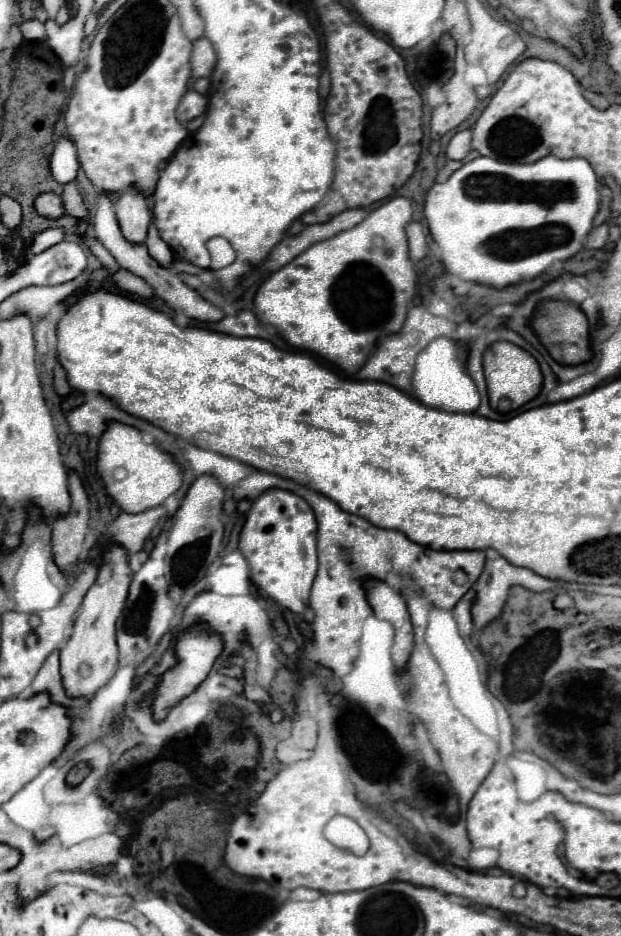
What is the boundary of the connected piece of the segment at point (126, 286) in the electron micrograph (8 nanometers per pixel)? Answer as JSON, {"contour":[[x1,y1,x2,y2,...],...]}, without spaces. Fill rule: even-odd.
{"contour":[[117,269,115,273,111,273,111,281,121,291,127,291,127,293,135,293,135,295,141,295,141,297,153,297,155,295,153,287,143,277,137,277,127,269]]}

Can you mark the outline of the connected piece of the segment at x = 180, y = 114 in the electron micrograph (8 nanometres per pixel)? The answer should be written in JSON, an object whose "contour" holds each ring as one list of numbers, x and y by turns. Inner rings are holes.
{"contour":[[189,89,177,107,177,119,181,123,187,123,187,121,203,115,205,109,207,109,207,97,197,93,195,89]]}

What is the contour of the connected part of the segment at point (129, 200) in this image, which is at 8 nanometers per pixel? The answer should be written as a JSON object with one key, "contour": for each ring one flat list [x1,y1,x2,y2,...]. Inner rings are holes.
{"contour":[[123,193,115,203,115,215,119,219,119,227,123,227,123,235,127,235,131,243,145,241,147,227,151,223,151,213,147,207,147,199,141,193]]}

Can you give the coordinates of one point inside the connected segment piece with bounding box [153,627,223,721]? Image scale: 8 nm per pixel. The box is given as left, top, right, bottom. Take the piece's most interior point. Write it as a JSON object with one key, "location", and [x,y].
{"location":[197,650]}

